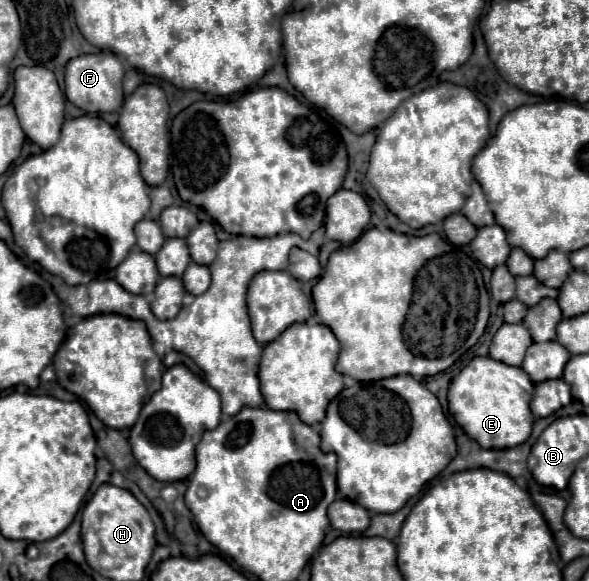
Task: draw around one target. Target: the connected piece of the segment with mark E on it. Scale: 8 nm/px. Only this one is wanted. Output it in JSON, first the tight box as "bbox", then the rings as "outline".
{"bbox":[449,357,533,449],"outline":[[[475,357],[451,381],[449,411],[465,429],[465,433],[473,437],[483,449],[517,447],[531,435],[533,413],[529,403],[533,399],[533,389],[533,381],[521,367],[511,367],[491,357]]]}

